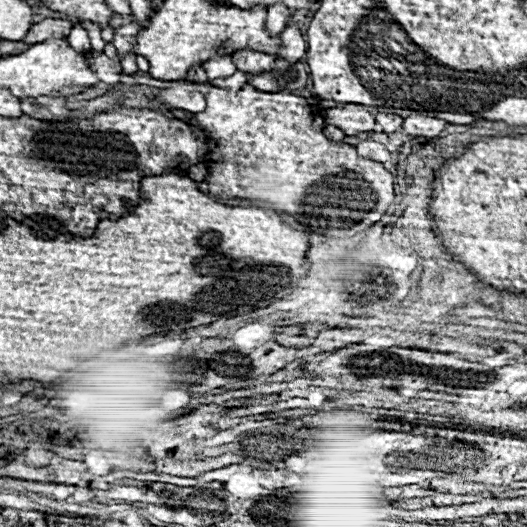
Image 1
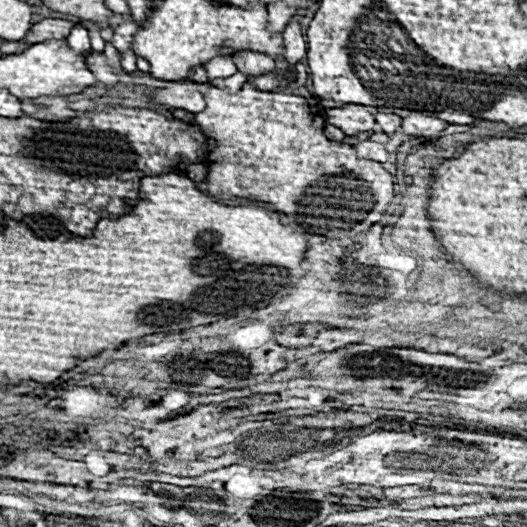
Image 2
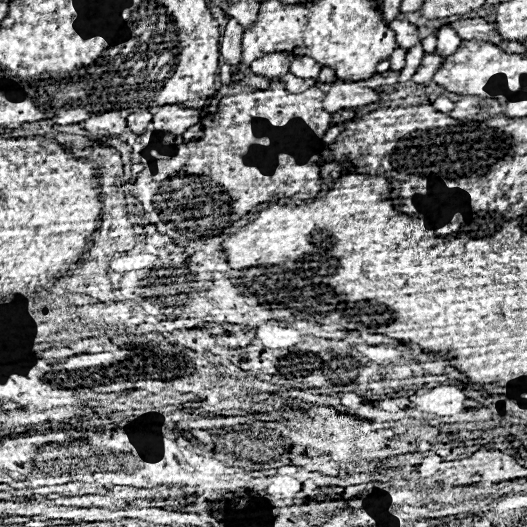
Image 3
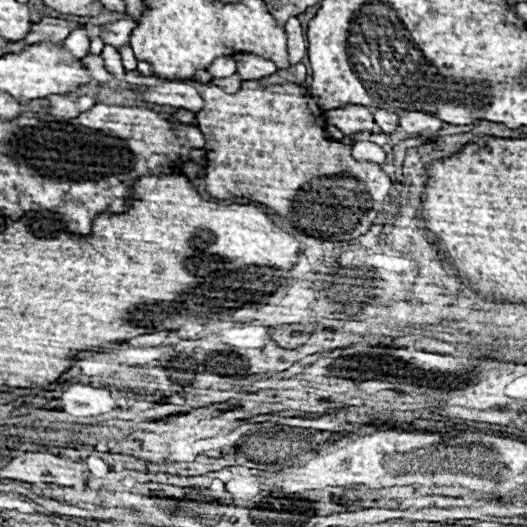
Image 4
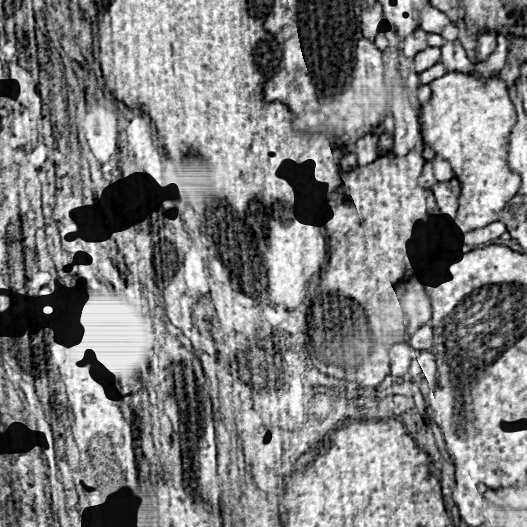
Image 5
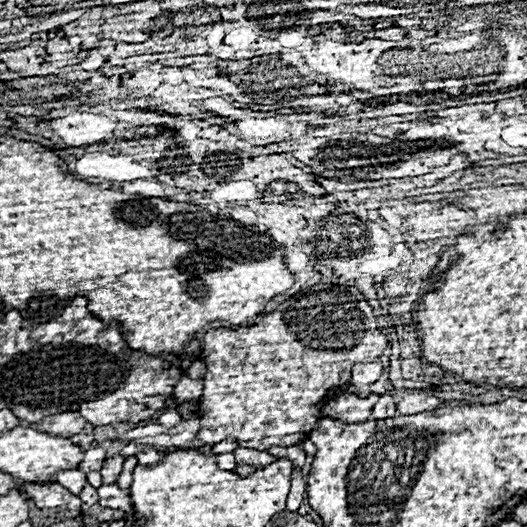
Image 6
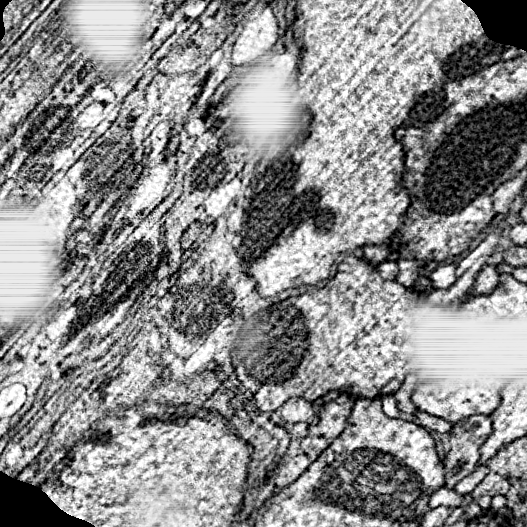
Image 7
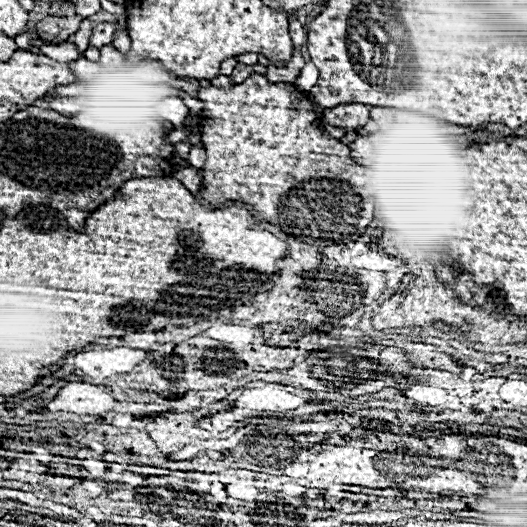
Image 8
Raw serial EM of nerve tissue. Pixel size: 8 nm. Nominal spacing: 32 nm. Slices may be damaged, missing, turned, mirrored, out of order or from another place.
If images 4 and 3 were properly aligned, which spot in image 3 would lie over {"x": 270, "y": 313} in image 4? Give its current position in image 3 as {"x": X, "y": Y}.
{"x": 256, "y": 313}

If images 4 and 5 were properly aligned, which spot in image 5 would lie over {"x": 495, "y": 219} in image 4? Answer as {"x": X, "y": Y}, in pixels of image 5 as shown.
{"x": 360, "y": 497}

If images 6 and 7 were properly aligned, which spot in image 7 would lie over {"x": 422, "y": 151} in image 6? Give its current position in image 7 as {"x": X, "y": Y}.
{"x": 80, "y": 331}

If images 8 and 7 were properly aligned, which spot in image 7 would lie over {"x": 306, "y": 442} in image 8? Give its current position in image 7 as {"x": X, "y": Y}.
{"x": 93, "y": 196}

